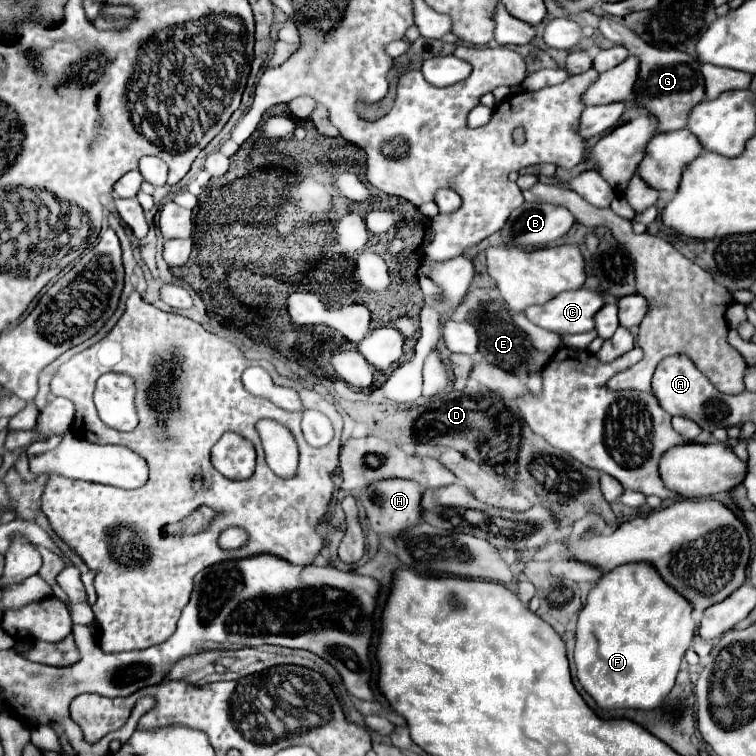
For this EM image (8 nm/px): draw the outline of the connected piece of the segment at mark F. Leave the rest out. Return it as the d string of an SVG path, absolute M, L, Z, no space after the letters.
M646 563L616 567L614 571L602 575L602 579L594 585L578 615L574 649L578 681L600 709L656 709L674 687L682 655L686 653L696 627L690 603L686 603L686 599L682 599L676 591L670 591L670 587L654 575L654 567L646 567Z

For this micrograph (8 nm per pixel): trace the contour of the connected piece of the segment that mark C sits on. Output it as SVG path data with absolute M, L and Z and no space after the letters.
M576 289L562 291L546 305L526 307L526 317L554 333L584 333L594 329L594 315L604 307L598 291Z

